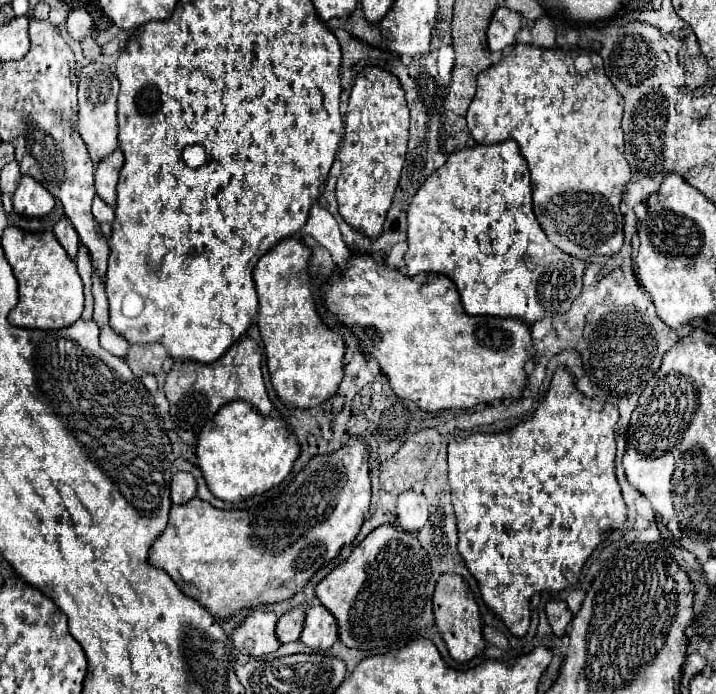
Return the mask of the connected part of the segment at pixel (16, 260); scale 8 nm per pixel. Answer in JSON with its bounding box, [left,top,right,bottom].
[2,226,84,330]

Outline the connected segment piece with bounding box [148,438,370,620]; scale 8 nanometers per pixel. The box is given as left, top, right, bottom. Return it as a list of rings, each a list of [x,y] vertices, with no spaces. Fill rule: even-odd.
[[[350,438],[342,450],[312,458],[282,492],[282,498],[274,498],[266,510],[218,510],[200,498],[172,506],[168,526],[152,544],[148,562],[164,570],[186,596],[194,598],[216,620],[226,620],[236,612],[284,602],[300,592],[320,566],[336,558],[344,544],[352,544],[368,516],[368,506],[368,446],[362,438]]]

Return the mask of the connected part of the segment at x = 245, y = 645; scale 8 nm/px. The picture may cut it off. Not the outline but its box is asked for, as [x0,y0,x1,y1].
[232,612,282,658]

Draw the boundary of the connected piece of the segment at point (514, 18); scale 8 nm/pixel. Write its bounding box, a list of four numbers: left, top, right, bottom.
[488,8,522,52]

